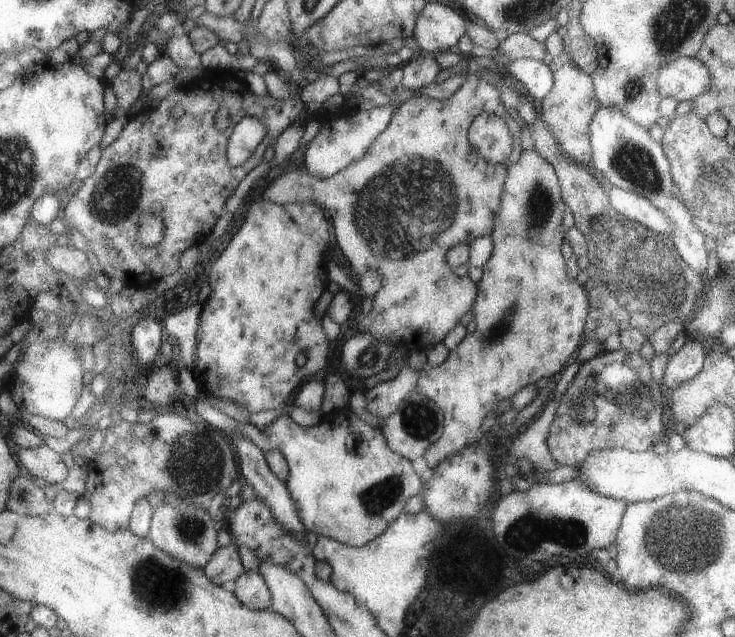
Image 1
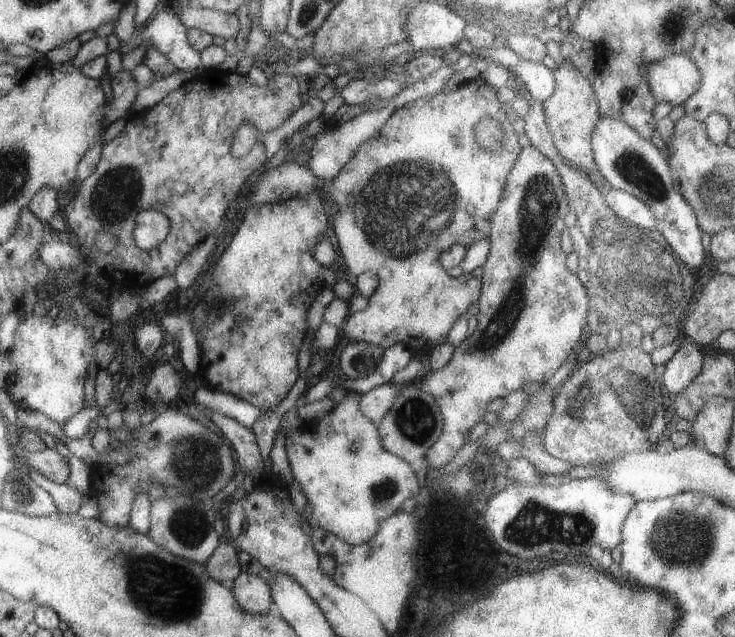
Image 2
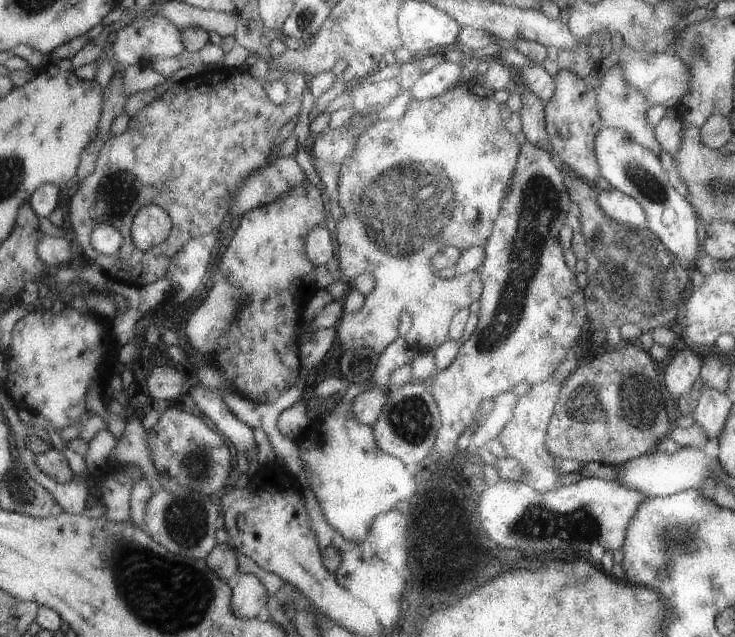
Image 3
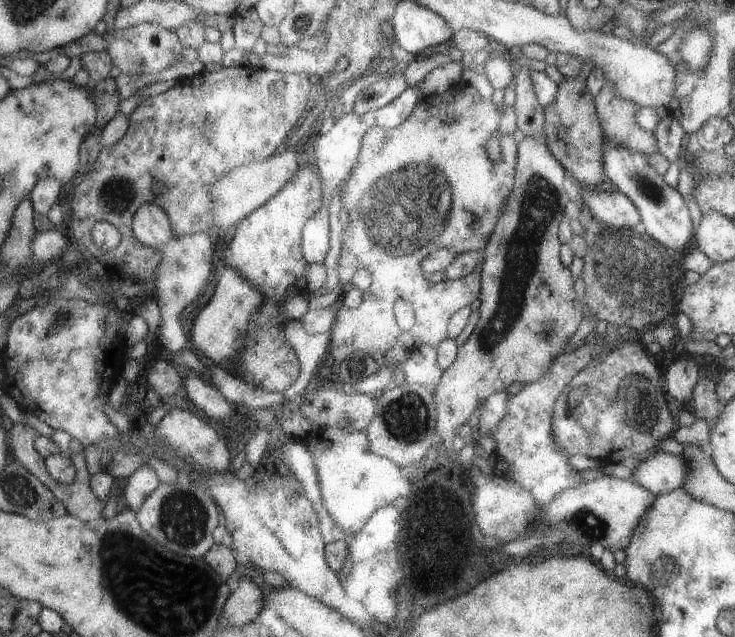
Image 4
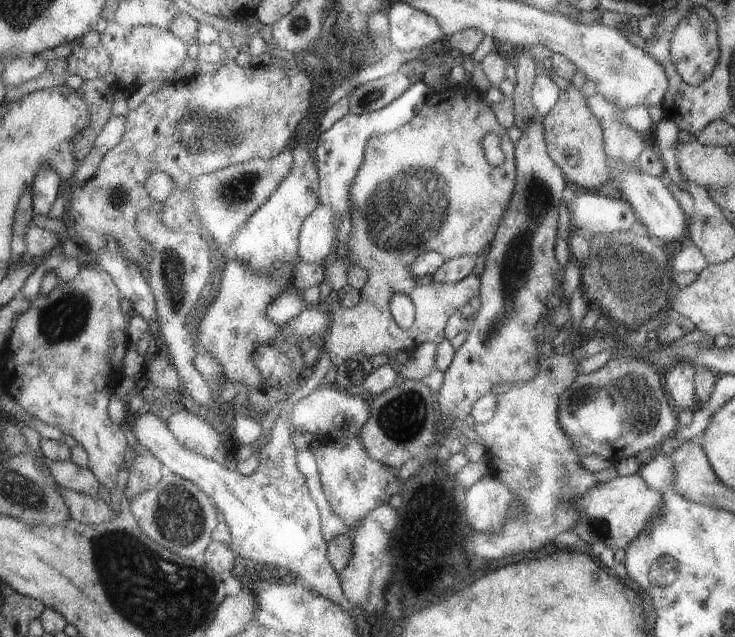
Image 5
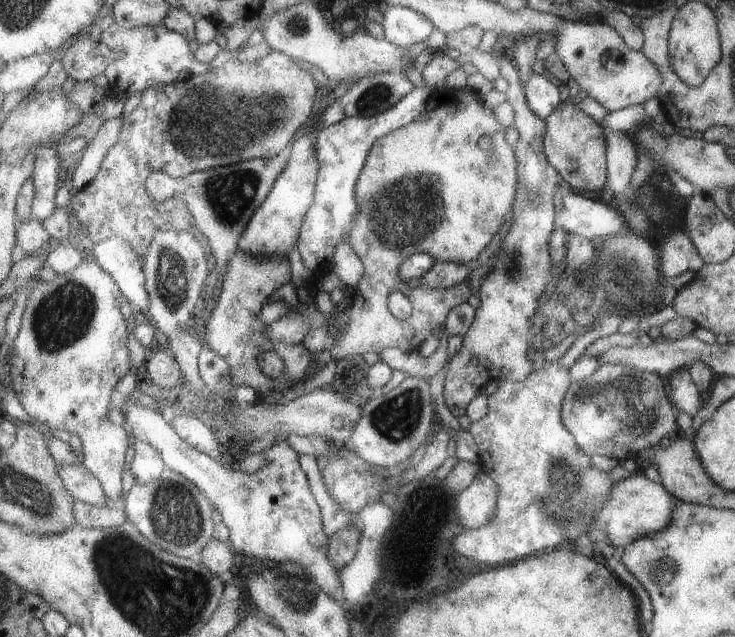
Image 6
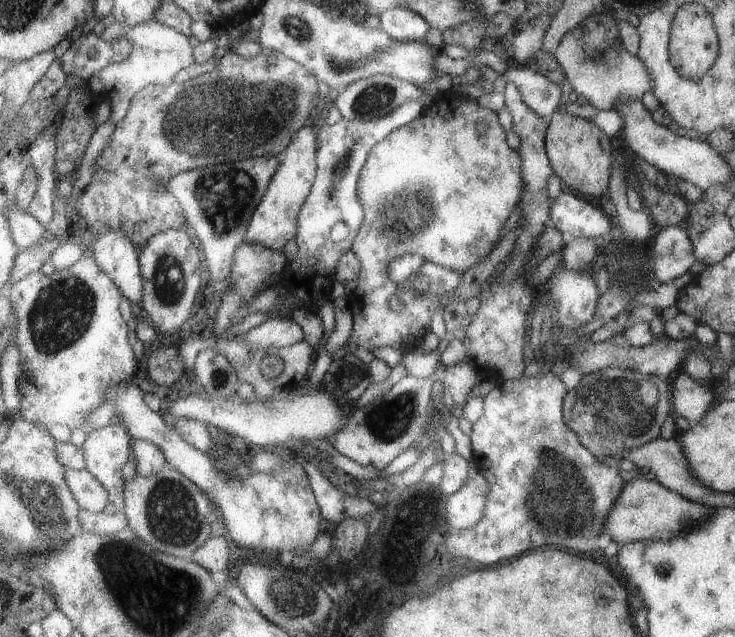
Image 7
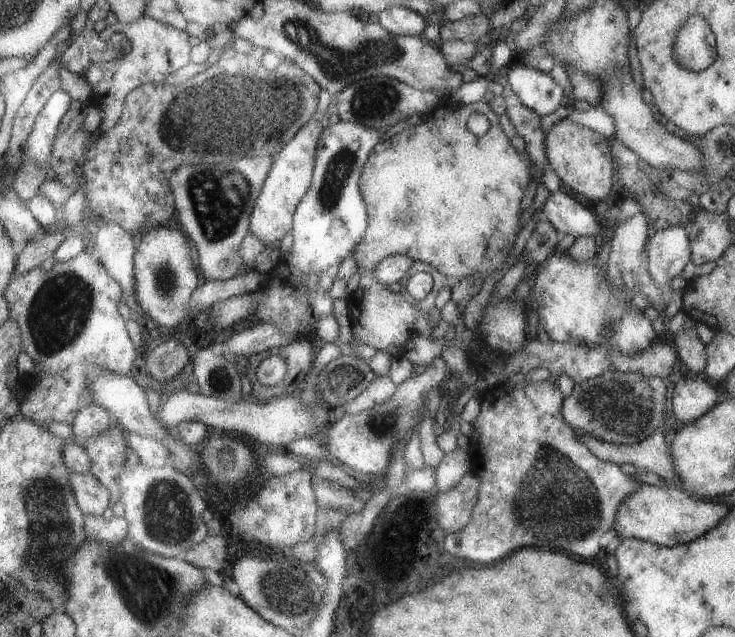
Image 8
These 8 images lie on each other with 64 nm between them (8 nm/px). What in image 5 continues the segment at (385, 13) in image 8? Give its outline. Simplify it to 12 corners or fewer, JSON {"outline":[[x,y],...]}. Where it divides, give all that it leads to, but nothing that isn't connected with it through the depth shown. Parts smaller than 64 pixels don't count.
{"outline":[[406,1],[386,16],[393,50],[445,40],[441,24]]}

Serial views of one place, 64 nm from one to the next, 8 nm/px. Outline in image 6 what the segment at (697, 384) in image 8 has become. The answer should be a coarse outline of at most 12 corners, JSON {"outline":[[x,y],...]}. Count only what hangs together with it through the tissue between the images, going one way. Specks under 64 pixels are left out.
{"outline":[[688,368],[674,372],[670,400],[679,412],[696,416],[706,400]]}

